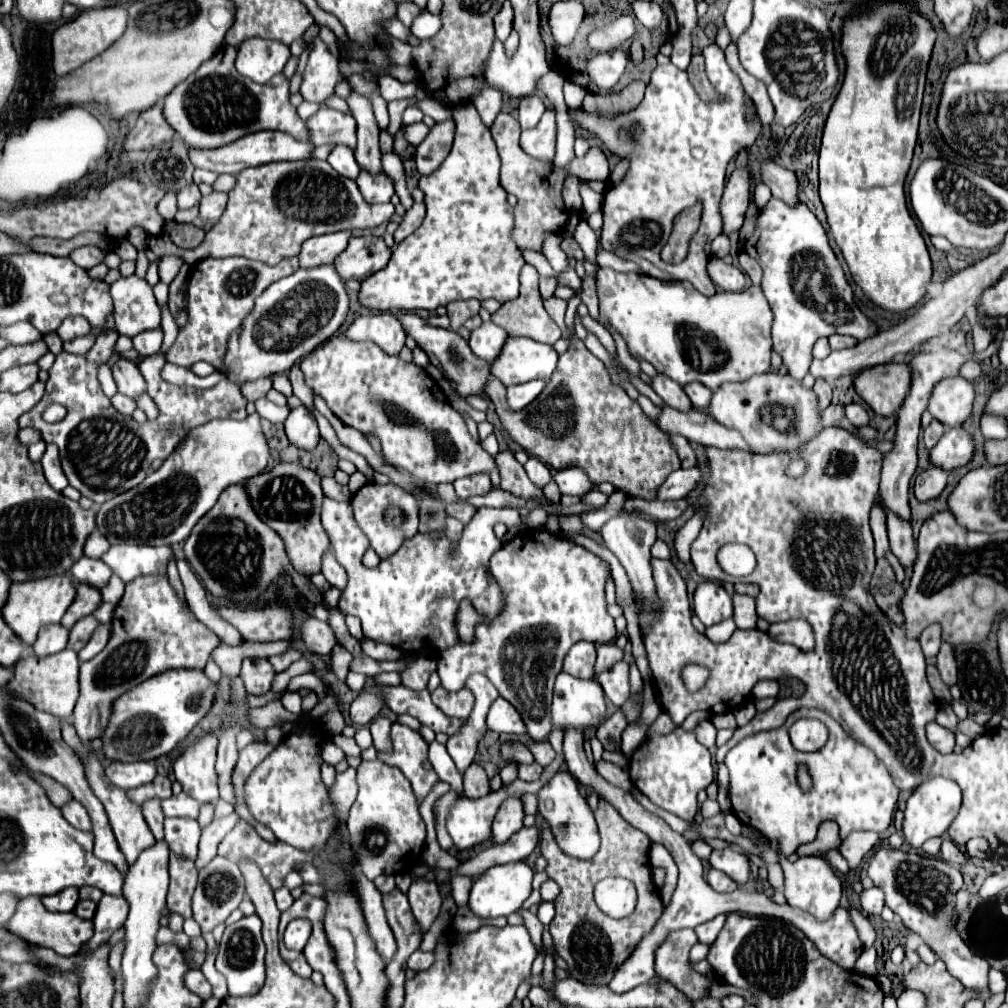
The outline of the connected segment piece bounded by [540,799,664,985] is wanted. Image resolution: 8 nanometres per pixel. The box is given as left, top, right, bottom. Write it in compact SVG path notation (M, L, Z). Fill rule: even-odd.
M604 799L598 801L598 807L594 811L596 823L600 827L602 845L600 851L592 859L572 859L570 855L564 855L560 851L548 821L542 821L540 829L540 849L542 857L548 861L546 873L550 879L554 879L560 885L560 895L554 899L556 917L550 923L550 935L554 941L554 951L566 961L570 973L574 979L582 983L594 983L594 985L608 985L614 971L632 955L636 949L636 943L652 931L656 921L660 919L664 905L658 893L658 887L652 879L652 865L650 865L650 839L632 827L624 817L608 805ZM608 875L620 875L636 885L638 903L636 909L622 919L612 919L604 915L596 901L594 901L594 885L608 877Z

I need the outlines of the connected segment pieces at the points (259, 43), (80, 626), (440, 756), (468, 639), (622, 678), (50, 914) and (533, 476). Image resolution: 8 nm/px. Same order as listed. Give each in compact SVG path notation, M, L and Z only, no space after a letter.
M248 39L238 47L236 71L260 85L280 73L290 59L290 49L280 41Z
M92 615L80 619L80 621L70 629L70 641L68 641L68 647L74 649L74 651L80 651L80 649L88 643L88 639L92 637L92 633L96 631L98 625L100 625L98 619L92 617Z
M438 741L430 743L430 763L432 763L434 771L438 773L438 777L442 781L450 783L450 787L460 791L460 797L464 797L462 795L462 775L460 775L460 771L456 771L456 766L450 755L448 755L446 747Z
M468 601L460 603L460 611L458 611L458 635L460 639L464 639L464 643L474 643L474 629L476 625L484 623L486 619L480 617L472 605Z
M620 661L610 671L598 675L598 683L602 685L606 697L614 707L622 707L630 697L630 675L628 663Z
M24 897L18 901L16 911L12 915L12 919L4 925L6 931L10 931L16 937L24 937L24 941L40 945L40 947L48 947L54 949L58 955L70 957L74 953L80 951L80 947L84 945L84 941L88 941L94 931L92 931L92 921L84 921L74 913L56 913L56 911L48 911L40 897Z
M530 457L524 467L526 467L526 473L528 473L530 481L532 481L534 485L538 485L538 487L544 487L544 485L552 479L550 469L548 469L540 459L536 459L536 457Z

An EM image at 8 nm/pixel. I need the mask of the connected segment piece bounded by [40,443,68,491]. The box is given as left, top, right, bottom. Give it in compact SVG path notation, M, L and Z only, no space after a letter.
M52 443L46 447L46 453L42 457L42 469L44 469L44 475L48 479L48 483L56 489L56 491L62 491L64 487L68 487L68 479L60 467L60 459L58 459L58 447L54 447Z

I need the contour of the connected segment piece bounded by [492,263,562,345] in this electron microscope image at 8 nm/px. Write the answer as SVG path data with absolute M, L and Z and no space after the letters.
M528 263L524 265L524 269L520 273L520 297L504 303L492 315L492 323L502 327L510 337L528 337L528 339L534 339L540 343L550 343L550 345L554 345L562 337L562 329L552 321L552 317L546 313L546 309L542 305L542 297L538 291L538 273Z

